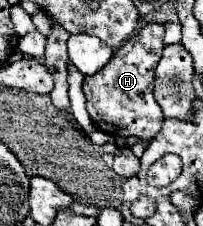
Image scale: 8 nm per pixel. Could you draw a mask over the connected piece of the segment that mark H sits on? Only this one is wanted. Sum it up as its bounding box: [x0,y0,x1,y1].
[82,23,164,141]

